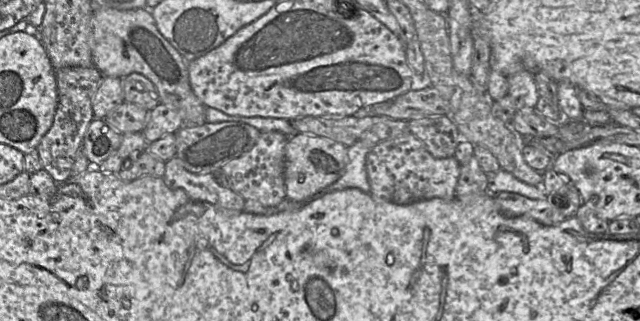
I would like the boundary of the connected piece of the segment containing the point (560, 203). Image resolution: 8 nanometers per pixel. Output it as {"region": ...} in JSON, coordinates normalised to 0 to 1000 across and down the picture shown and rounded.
{"region":[[[861,517],[848,539],[847,586],[853,620],[884,679],[898,670],[909,636],[908,607],[892,558]]]}

